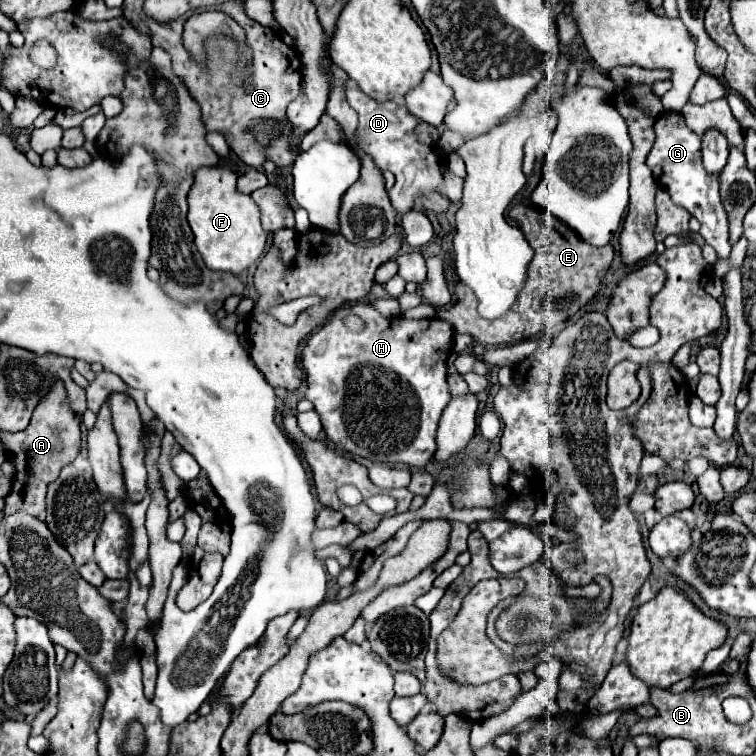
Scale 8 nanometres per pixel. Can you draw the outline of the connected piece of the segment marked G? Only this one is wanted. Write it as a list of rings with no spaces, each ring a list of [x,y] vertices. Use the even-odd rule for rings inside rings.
[[[662,113],[654,123],[654,131],[656,131],[656,141],[646,159],[646,165],[652,169],[654,179],[656,173],[662,173],[658,175],[656,183],[668,191],[670,199],[676,205],[686,207],[702,223],[700,235],[706,239],[708,245],[716,249],[718,261],[728,259],[732,251],[732,245],[728,241],[728,213],[720,203],[718,177],[710,177],[702,167],[700,137],[694,137],[694,133],[690,133],[680,113]],[[676,195],[692,195],[692,197],[676,197]]]

